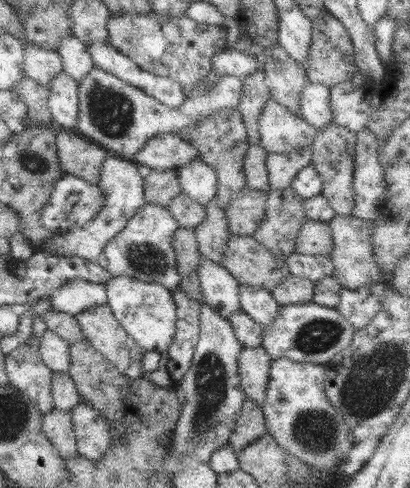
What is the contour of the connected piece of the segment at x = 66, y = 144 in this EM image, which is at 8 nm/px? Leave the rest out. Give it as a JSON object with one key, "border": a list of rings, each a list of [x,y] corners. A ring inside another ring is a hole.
{"border":[[[58,129],[56,144],[62,172],[97,185],[103,162],[111,153],[72,130]]]}

